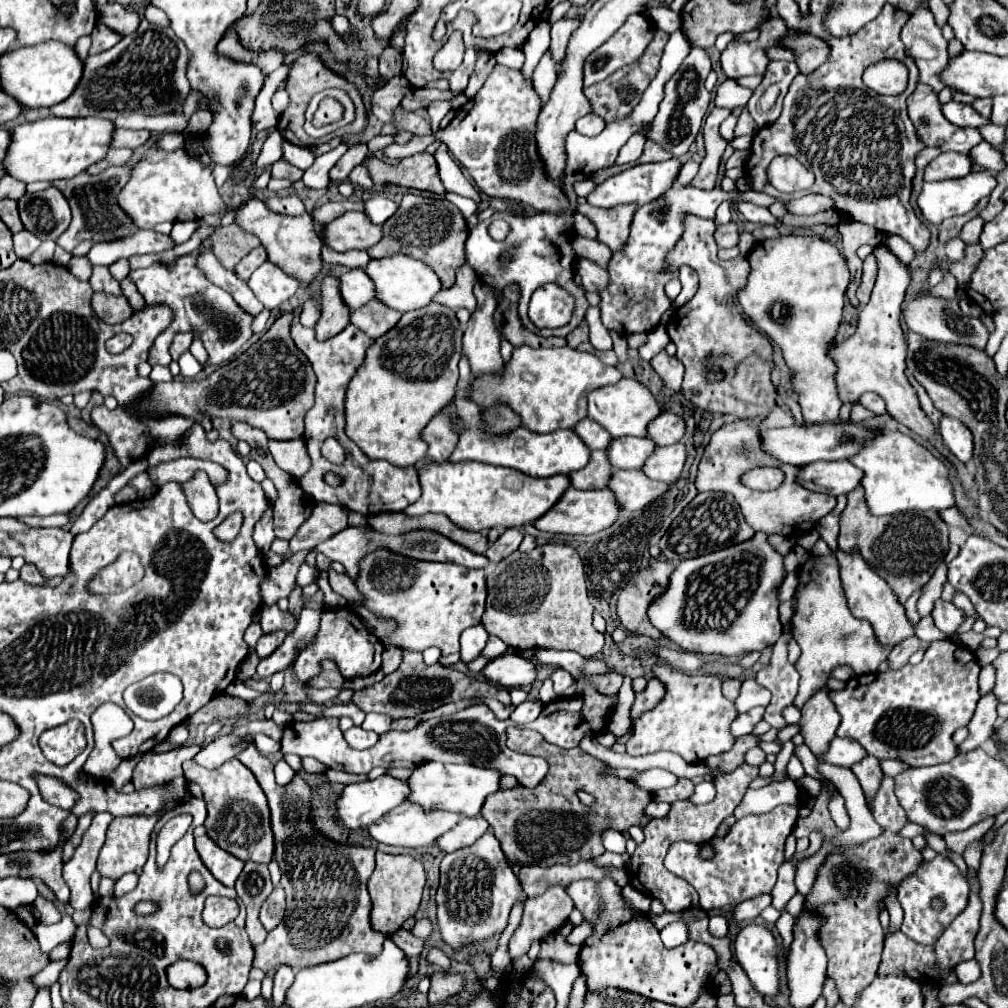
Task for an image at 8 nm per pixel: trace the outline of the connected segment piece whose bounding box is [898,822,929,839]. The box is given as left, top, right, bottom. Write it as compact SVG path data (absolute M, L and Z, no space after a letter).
M909 822L898 832L898 835L900 837L912 839L915 836L924 835L928 832L929 831L927 829L921 827L920 825Z

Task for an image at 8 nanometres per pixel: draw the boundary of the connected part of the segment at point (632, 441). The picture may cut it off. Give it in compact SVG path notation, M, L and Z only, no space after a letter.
M619 437L611 439L607 447L607 459L617 469L641 469L653 449L655 445L647 437Z

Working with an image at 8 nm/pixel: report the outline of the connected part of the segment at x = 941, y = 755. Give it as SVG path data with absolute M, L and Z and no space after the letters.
M951 639L935 641L927 647L925 657L917 665L907 665L899 671L887 673L869 673L861 677L853 677L847 681L845 689L829 691L831 701L841 715L841 725L837 729L837 737L849 737L861 743L869 755L877 759L901 759L911 767L925 767L951 761L957 755L957 745L953 743L953 733L957 727L963 727L971 721L975 705L979 701L977 691L977 675L981 671L977 661L965 659L975 657L969 649L957 647Z

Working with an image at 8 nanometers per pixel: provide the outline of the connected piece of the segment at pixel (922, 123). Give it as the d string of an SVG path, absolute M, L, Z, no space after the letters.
M917 85L907 99L907 107L915 133L927 147L969 155L969 151L983 141L977 129L959 129L957 125L951 125L941 113L937 95L927 85Z

